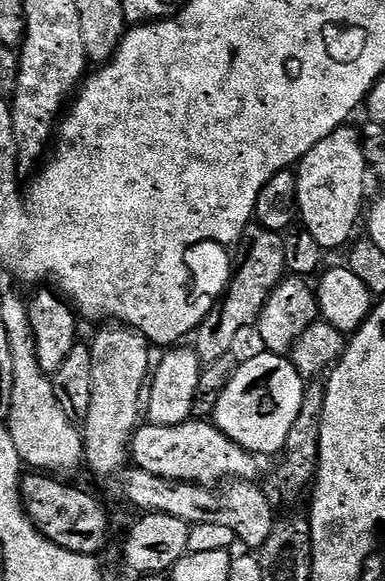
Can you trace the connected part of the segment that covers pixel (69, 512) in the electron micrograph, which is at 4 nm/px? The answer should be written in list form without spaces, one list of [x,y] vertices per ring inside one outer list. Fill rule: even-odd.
[[[29,473],[21,480],[21,502],[30,521],[59,549],[80,555],[100,556],[109,539],[109,511],[93,495],[60,483],[60,478],[49,473]]]

